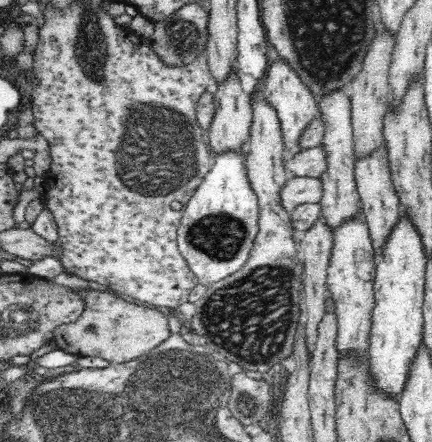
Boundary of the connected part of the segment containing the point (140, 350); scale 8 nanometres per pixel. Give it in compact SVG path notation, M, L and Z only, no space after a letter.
M69 288L82 297L83 314L74 323L57 329L54 342L58 348L81 356L99 356L112 364L136 360L162 344L170 335L167 316L148 305L133 302L119 294L94 288Z

